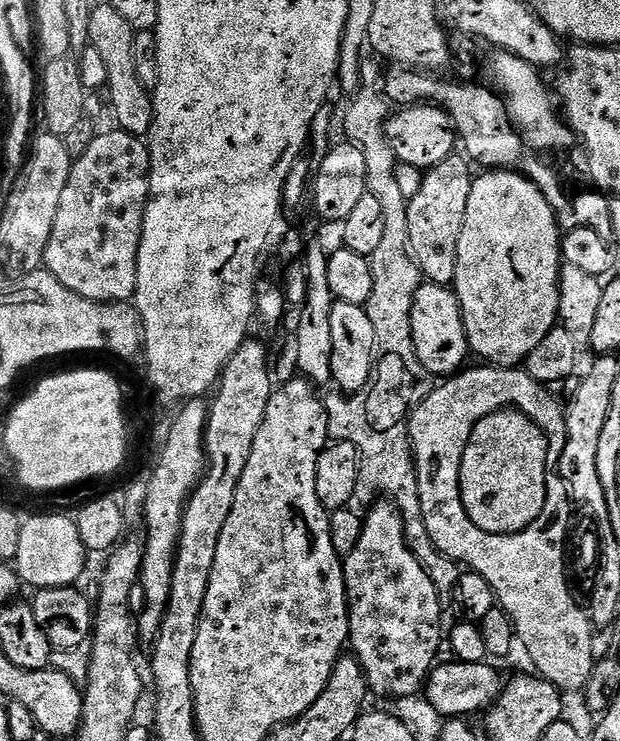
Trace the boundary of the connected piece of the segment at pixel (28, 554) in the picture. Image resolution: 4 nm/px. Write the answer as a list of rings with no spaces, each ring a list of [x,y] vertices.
[[[32,516],[20,526],[18,552],[14,569],[21,581],[32,590],[41,588],[71,588],[84,572],[86,549],[75,519],[69,516]]]

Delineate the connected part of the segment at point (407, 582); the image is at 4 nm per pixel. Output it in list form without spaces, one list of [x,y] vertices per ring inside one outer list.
[[[380,500],[364,516],[364,529],[358,546],[343,557],[344,581],[348,595],[348,638],[351,651],[362,666],[368,687],[380,696],[389,696],[389,701],[420,696],[428,683],[428,674],[436,664],[436,655],[442,641],[440,635],[440,607],[442,601],[430,574],[414,558],[404,536],[404,520],[396,505],[389,500]]]

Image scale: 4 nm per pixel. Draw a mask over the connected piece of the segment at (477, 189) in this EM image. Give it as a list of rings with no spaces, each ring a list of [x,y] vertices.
[[[484,170],[473,179],[470,190],[470,202],[466,202],[466,222],[462,222],[462,234],[458,234],[458,270],[454,291],[464,319],[464,329],[468,335],[468,347],[473,353],[481,356],[481,361],[497,368],[514,368],[523,365],[528,356],[550,334],[552,328],[558,324],[558,290],[560,289],[560,269],[562,267],[561,237],[562,228],[557,221],[556,212],[546,202],[542,191],[526,175],[516,170]]]

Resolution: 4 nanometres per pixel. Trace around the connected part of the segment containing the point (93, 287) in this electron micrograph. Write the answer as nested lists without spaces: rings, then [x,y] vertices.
[[[101,131],[86,154],[73,159],[43,262],[62,286],[82,298],[101,302],[128,302],[136,295],[138,246],[148,205],[147,143],[129,132],[115,131]]]

